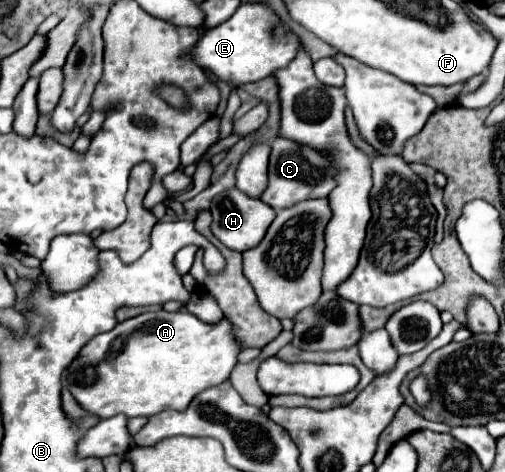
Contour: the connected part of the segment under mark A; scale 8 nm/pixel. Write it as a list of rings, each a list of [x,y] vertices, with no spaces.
[[[185,308],[179,312],[147,312],[125,322],[119,322],[113,330],[103,332],[87,342],[73,358],[67,368],[67,384],[71,396],[77,404],[95,414],[97,418],[111,418],[115,414],[127,414],[127,418],[135,416],[155,416],[163,410],[187,410],[189,402],[203,390],[225,382],[237,364],[239,344],[233,340],[231,324],[223,318],[221,324],[205,324],[189,314]]]

